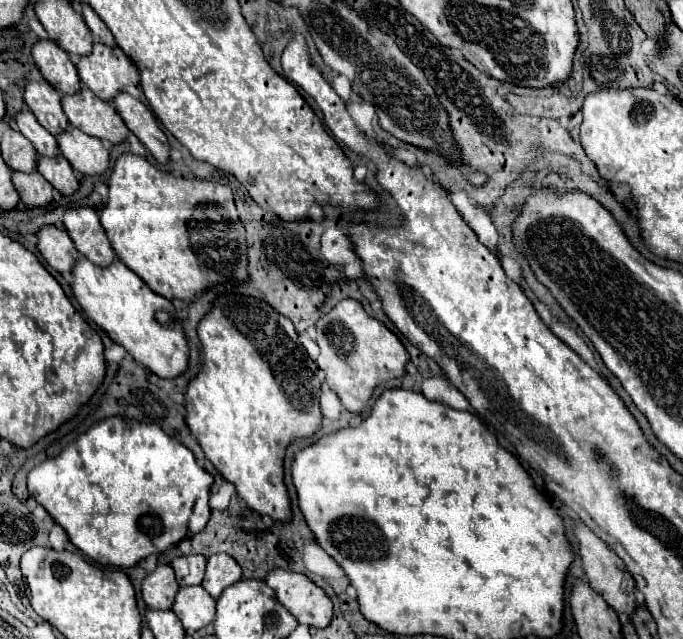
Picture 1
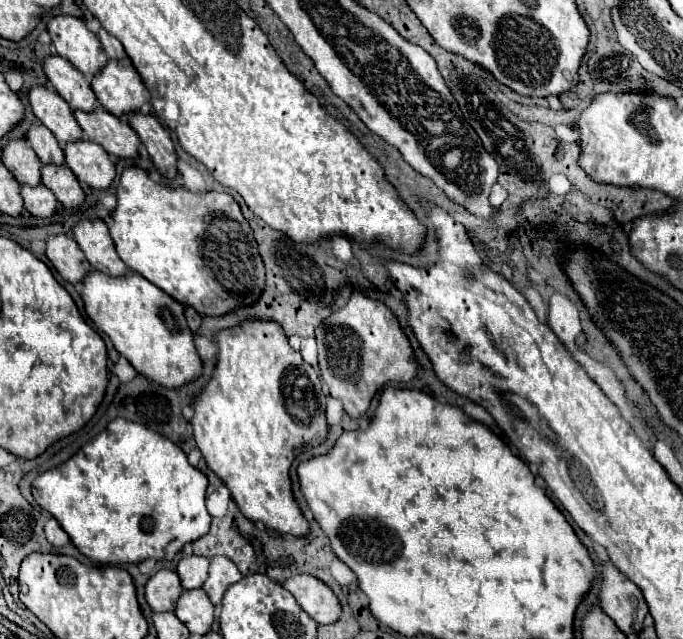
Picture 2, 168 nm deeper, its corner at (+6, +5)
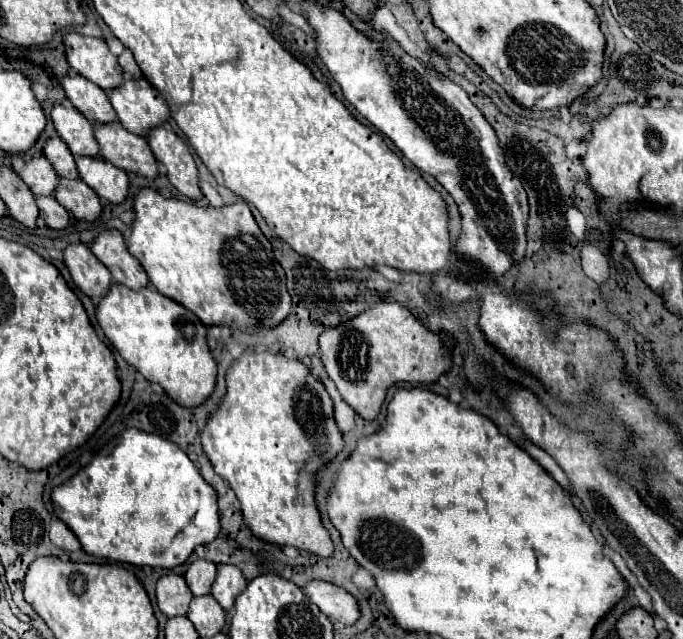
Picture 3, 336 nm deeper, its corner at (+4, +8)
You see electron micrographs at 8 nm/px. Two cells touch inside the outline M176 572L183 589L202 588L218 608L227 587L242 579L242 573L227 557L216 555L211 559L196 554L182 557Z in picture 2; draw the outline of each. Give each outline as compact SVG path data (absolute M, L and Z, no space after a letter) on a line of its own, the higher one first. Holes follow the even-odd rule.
M196 554L182 557L176 572L183 589L201 588L208 578L209 559Z
M216 555L209 559L208 578L201 588L208 594L212 604L218 608L221 606L227 587L240 581L242 576L242 573L236 568L236 564L230 559L223 555Z

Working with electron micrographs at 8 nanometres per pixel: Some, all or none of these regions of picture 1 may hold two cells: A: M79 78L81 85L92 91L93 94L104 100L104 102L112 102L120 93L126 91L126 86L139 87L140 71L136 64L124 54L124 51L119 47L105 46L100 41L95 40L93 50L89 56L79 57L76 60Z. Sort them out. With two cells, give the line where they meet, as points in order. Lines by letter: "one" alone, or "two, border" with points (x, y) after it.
A: one

